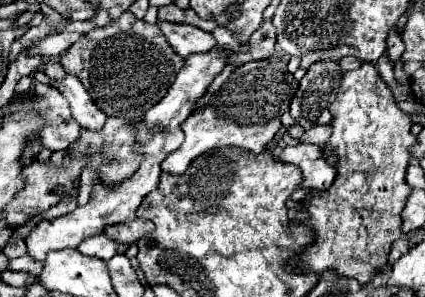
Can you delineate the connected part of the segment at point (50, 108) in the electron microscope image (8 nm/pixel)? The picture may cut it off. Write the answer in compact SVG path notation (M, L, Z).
M42 83L34 85L34 95L38 101L34 109L40 111L44 119L44 129L40 131L42 145L52 153L68 149L68 145L78 139L80 127L70 117L70 107L66 99L58 89L46 87Z

